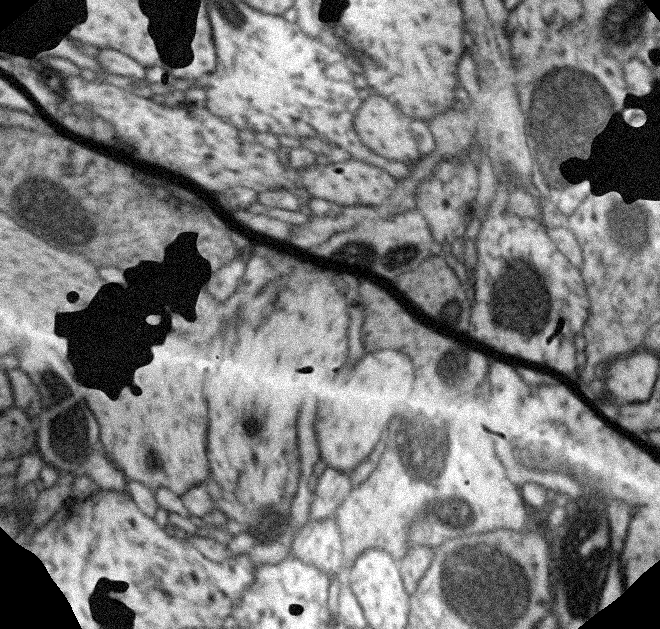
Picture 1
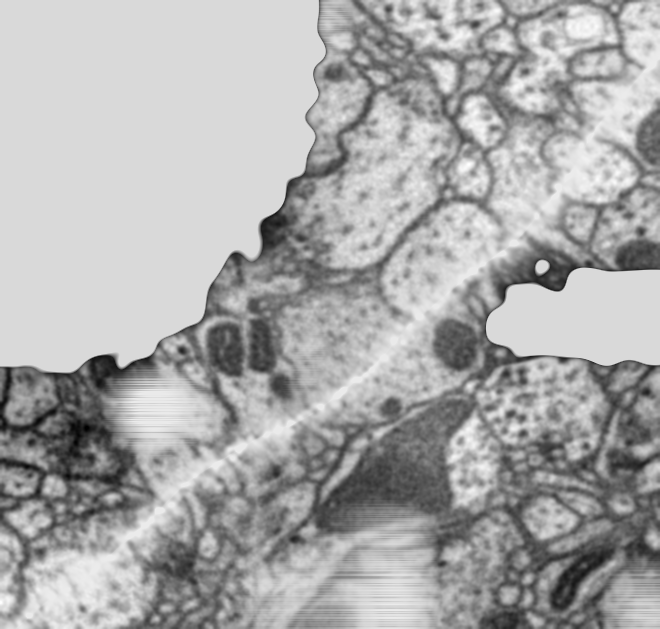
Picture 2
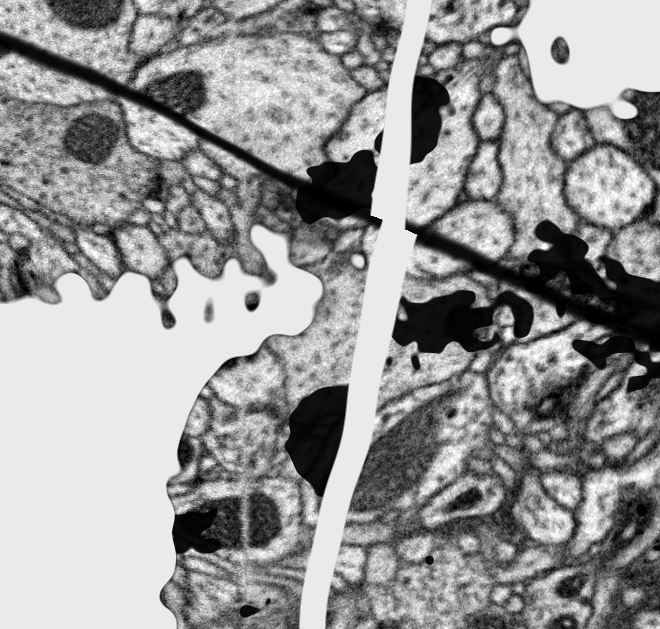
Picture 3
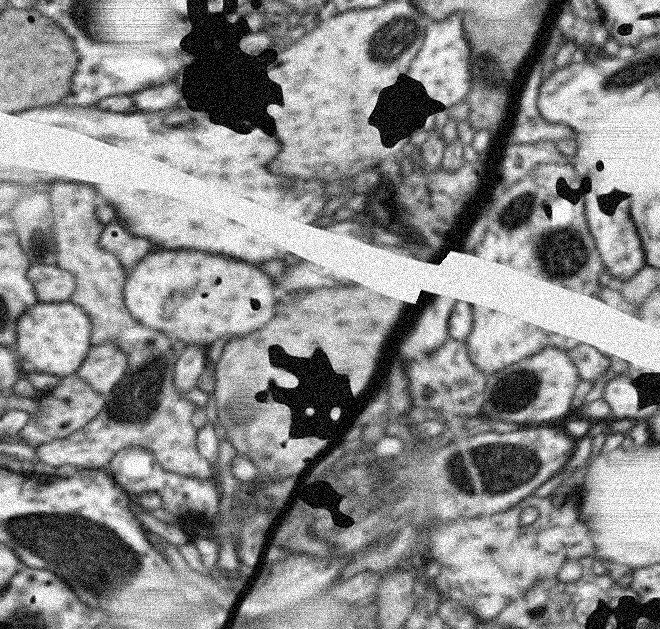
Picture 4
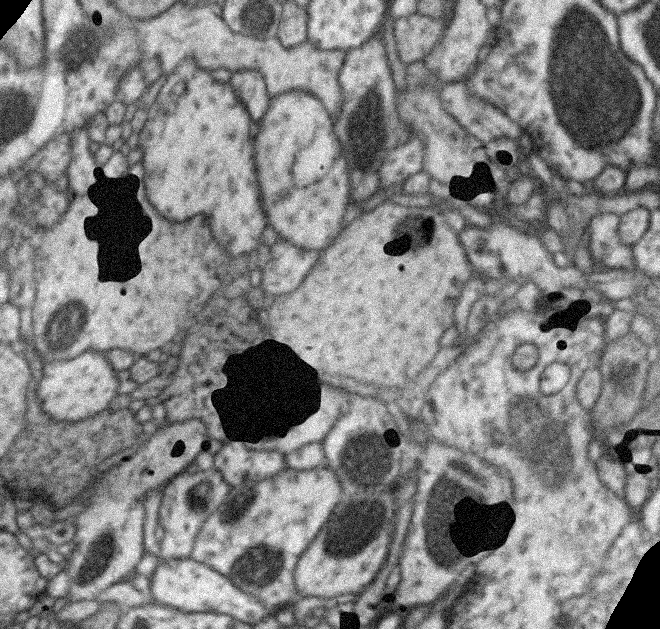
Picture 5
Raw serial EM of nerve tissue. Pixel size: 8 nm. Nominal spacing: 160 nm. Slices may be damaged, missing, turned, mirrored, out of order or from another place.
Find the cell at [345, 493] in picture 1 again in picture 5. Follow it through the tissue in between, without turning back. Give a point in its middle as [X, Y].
[252, 85]

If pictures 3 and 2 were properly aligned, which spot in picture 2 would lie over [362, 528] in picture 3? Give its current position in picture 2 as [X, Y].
[354, 538]

